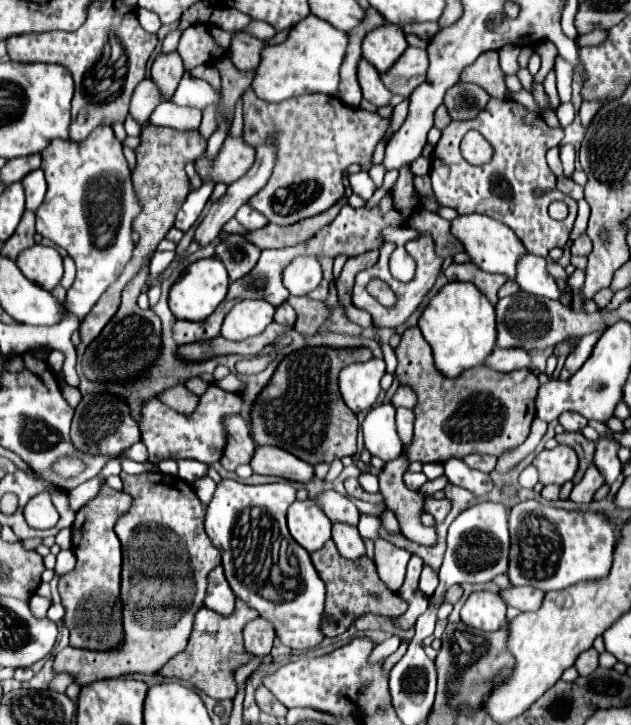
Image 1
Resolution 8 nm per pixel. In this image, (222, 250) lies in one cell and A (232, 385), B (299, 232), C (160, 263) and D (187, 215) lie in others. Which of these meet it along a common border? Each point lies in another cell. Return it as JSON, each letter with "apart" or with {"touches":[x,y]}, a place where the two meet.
{"A":"apart","B":{"touches":[251,242]},"C":"apart","D":"apart"}

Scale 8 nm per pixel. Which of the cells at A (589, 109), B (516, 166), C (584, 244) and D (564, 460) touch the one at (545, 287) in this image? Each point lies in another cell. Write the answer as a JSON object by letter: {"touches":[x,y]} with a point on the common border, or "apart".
{"A":"apart","B":{"touches":[538,256]},"C":"apart","D":"apart"}

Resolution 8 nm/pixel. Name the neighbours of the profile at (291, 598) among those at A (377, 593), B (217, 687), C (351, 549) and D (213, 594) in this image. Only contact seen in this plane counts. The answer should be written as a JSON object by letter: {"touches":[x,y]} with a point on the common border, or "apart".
{"A":{"touches":[321,580]},"B":{"touches":[248,605]},"C":"apart","D":{"touches":[227,581]}}

